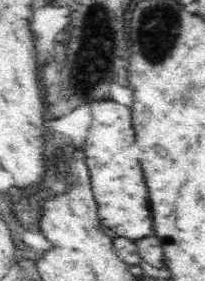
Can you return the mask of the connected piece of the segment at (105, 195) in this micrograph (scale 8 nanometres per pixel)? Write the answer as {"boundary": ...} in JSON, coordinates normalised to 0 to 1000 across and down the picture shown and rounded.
{"boundary":[[[532,349],[454,359],[444,377],[454,434],[410,523],[488,794],[551,819],[576,843],[644,858],[722,843],[737,833],[727,740],[707,740],[707,641],[688,641],[688,591],[668,584],[659,541],[639,527],[654,459],[629,427],[634,381]]]}

